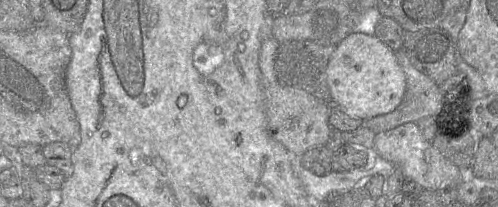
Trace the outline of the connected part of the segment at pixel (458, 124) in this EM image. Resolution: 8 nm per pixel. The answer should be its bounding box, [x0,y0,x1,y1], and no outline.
[436,71,472,133]

